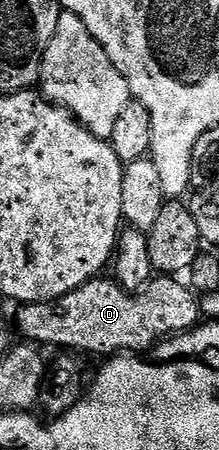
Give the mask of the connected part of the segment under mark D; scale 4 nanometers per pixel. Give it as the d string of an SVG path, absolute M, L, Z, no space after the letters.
M161 274L150 280L144 294L131 294L116 279L105 279L88 280L58 300L20 305L16 309L16 331L21 331L25 335L22 337L34 346L50 344L73 354L90 352L100 358L112 358L118 354L148 353L162 340L190 332L202 319L201 306L193 289L188 283L181 281L180 284L177 281L180 279L172 275Z

